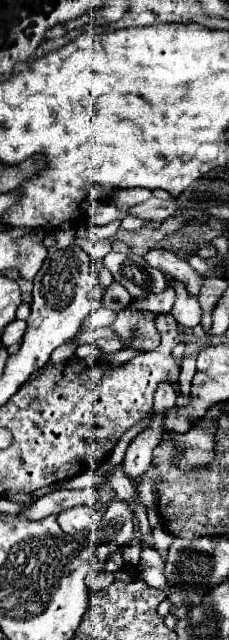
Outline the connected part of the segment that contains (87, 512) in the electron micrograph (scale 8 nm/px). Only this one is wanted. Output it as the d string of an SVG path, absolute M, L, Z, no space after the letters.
M77 505L73 509L61 511L57 515L57 523L67 535L75 535L85 529L97 527L101 521L101 511L97 505Z

